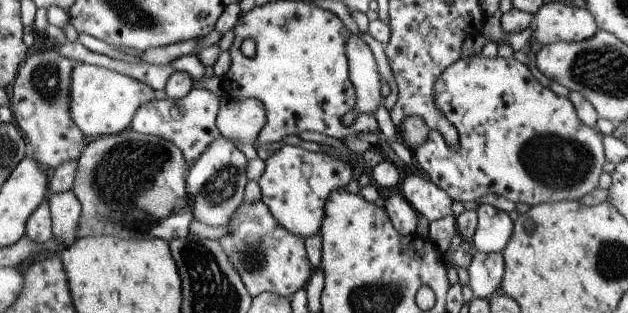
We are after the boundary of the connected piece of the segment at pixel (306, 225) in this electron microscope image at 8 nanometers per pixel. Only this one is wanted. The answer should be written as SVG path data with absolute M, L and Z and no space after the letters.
M292 145L273 150L264 163L263 174L256 180L261 202L279 226L303 238L319 232L325 199L331 190L344 187L357 173L349 163L327 153L309 152Z

